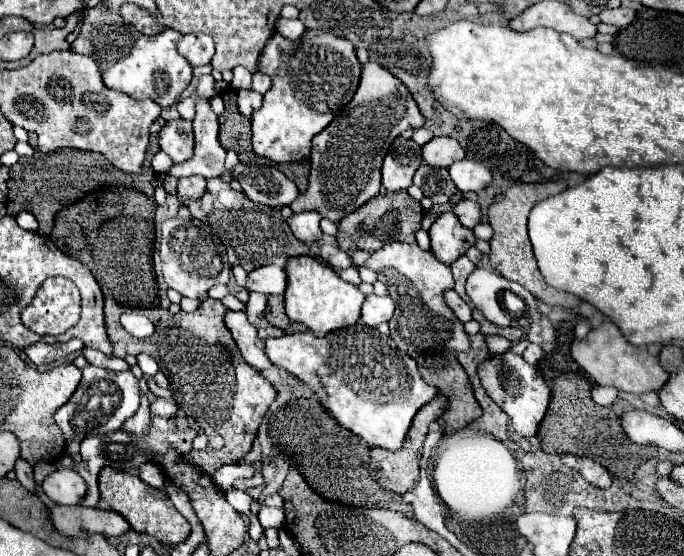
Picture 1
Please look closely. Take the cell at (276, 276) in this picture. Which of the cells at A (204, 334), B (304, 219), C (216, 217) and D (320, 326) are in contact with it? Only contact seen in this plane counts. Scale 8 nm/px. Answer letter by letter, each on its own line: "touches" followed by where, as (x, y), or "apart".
A: apart
B: apart
C: touches (266, 264)
D: touches (286, 280)

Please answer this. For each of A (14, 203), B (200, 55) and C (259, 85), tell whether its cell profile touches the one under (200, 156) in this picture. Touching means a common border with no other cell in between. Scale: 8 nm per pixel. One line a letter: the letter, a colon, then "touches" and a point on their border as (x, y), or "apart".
A: touches (150, 181)
B: apart
C: apart

